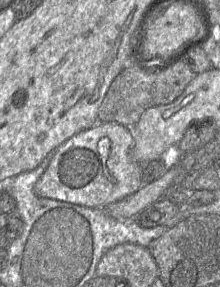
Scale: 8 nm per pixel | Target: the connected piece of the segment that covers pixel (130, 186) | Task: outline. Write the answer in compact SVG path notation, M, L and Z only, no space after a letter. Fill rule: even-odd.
M98 123L67 139L54 150L49 166L35 184L38 196L91 208L104 208L142 186L142 165L134 160L132 128Z

